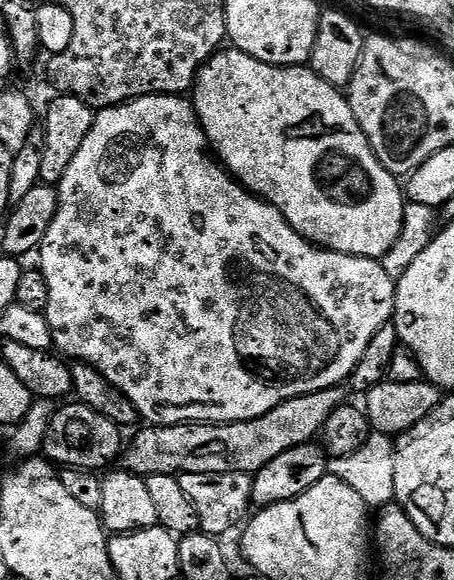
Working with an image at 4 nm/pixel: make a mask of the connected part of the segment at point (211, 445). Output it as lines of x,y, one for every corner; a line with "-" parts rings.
342,386
330,387
324,391
314,391
312,395
302,395
286,399
269,413
256,419
245,419
242,423
178,423
175,427
144,426
144,431
134,432
135,440
125,447
126,470
135,475
188,475
189,473
254,473
260,471
273,457
281,457
289,449
302,443
310,443
322,432
325,421
333,409
344,406

